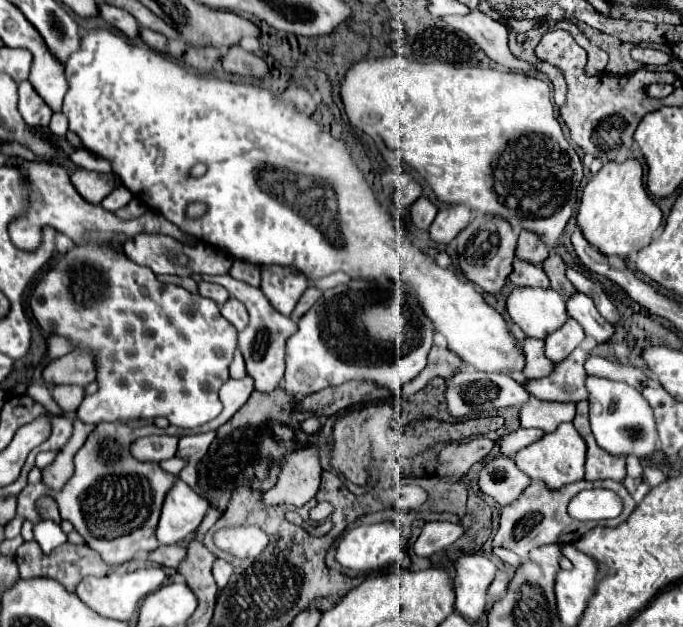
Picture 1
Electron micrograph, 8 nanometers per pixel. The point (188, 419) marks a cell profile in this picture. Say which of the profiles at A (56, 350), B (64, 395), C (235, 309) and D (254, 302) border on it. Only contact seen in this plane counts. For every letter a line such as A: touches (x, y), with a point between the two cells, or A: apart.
A: touches (62, 337)
B: touches (79, 404)
C: touches (227, 320)
D: touches (237, 340)

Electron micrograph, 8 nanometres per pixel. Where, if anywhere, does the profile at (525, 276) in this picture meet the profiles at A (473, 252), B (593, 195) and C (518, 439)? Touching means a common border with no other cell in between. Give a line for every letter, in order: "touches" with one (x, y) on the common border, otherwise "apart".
A: touches (511, 269)
B: apart
C: apart

